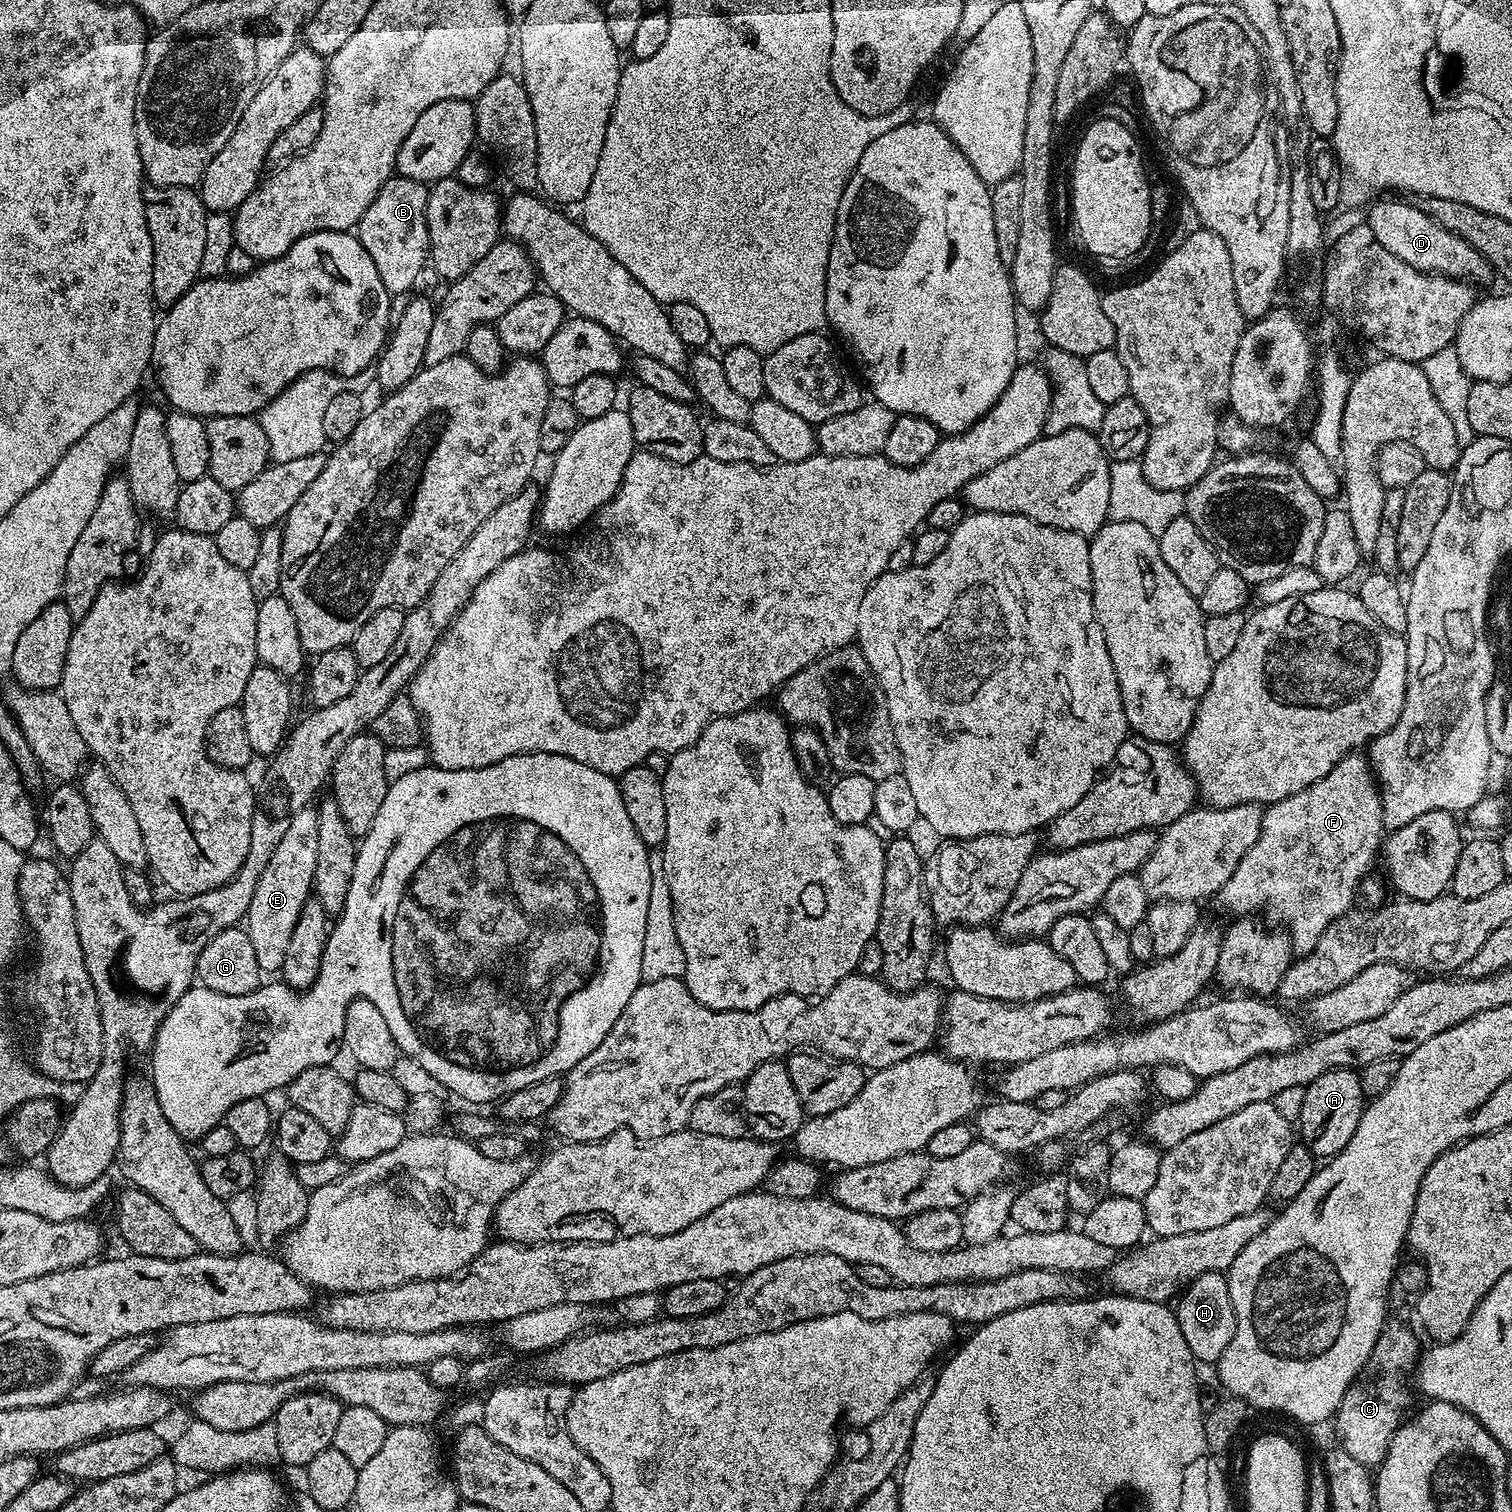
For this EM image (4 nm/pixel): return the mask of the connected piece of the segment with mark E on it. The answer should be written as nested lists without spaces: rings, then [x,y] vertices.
[[[309,806],[298,810],[290,818],[290,826],[281,844],[274,850],[258,886],[254,886],[254,899],[246,917],[246,931],[258,957],[261,973],[279,973],[282,962],[286,962],[286,948],[290,946],[290,936],[298,923],[302,906],[313,895],[314,866],[318,866],[318,814],[316,808]]]

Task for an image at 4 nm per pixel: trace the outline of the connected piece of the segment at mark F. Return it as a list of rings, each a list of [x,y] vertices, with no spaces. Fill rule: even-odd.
[[[1350,752],[1326,778],[1318,778],[1306,790],[1298,790],[1298,794],[1264,808],[1258,842],[1246,850],[1242,862],[1230,874],[1230,882],[1218,893],[1218,901],[1226,911],[1233,912],[1233,917],[1262,914],[1265,921],[1283,926],[1292,939],[1293,953],[1302,957],[1318,946],[1318,938],[1322,938],[1330,922],[1345,916],[1353,907],[1352,899],[1357,899],[1360,882],[1369,875],[1368,867],[1375,860],[1377,863],[1385,835],[1380,790],[1372,766],[1367,755]]]

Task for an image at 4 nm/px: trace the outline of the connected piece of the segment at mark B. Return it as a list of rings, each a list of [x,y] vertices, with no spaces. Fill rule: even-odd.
[[[394,174],[378,190],[374,202],[366,206],[358,225],[358,235],[366,254],[374,258],[378,278],[389,294],[411,293],[416,279],[429,263],[428,231],[426,230],[426,202],[429,185]]]

